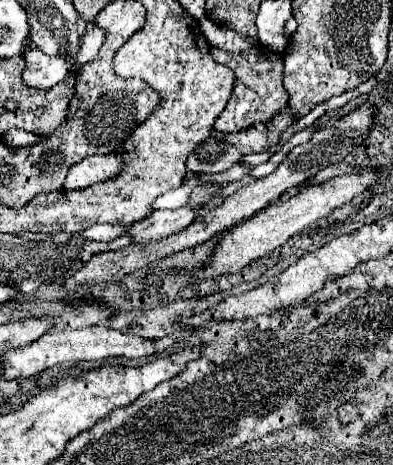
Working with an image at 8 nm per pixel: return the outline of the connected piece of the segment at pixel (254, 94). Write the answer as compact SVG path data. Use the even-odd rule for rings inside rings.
M211 46L211 56L215 62L229 66L235 72L235 86L231 92L231 98L221 112L221 116L215 120L215 130L219 132L237 132L245 130L257 122L271 120L283 104L287 104L289 96L283 86L283 56L269 50L267 46L251 46L245 52L227 52L223 48Z

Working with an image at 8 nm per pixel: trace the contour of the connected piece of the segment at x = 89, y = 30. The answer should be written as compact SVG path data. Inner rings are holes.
M87 24L85 32L81 34L81 46L79 46L79 52L75 56L75 62L79 64L87 64L89 60L93 60L103 44L103 36L105 32L101 28L97 28L97 24Z

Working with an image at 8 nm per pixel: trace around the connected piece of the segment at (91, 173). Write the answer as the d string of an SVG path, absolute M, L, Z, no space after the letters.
M107 154L107 156L89 156L87 160L81 160L71 166L67 178L65 178L65 188L67 190L81 190L87 188L95 182L111 180L119 176L123 168L121 156L119 154Z

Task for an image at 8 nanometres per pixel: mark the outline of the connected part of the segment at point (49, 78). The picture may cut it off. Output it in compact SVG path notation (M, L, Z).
M29 48L25 52L25 72L23 80L27 86L37 90L47 90L59 84L71 68L71 62L65 56L47 56L39 48Z

